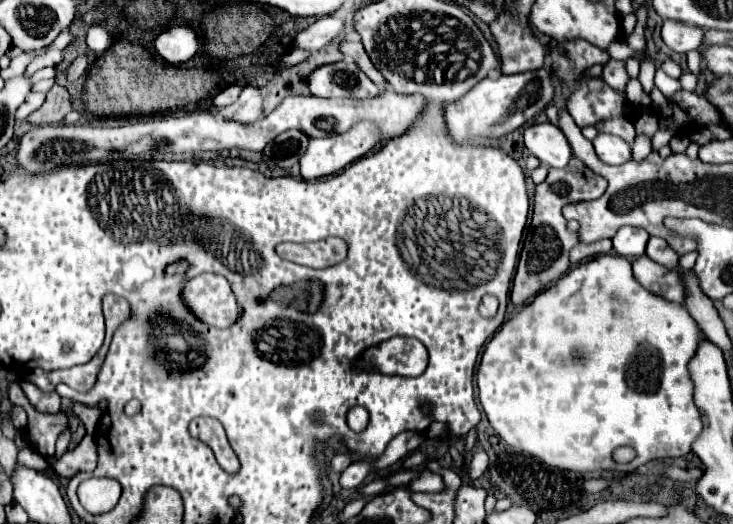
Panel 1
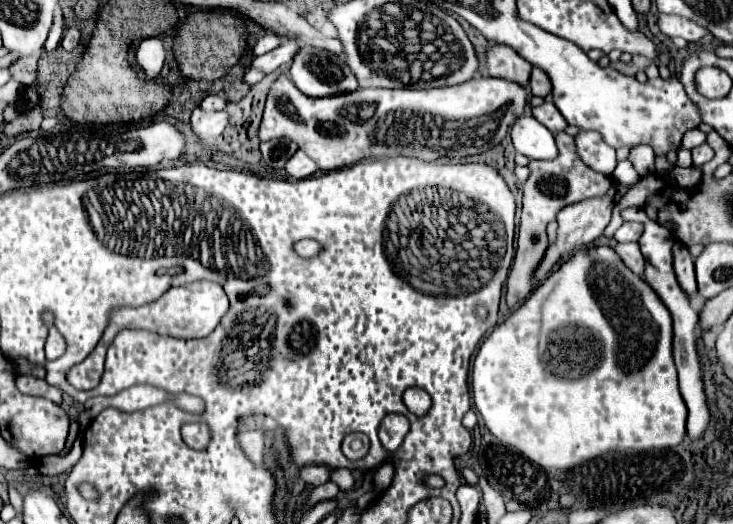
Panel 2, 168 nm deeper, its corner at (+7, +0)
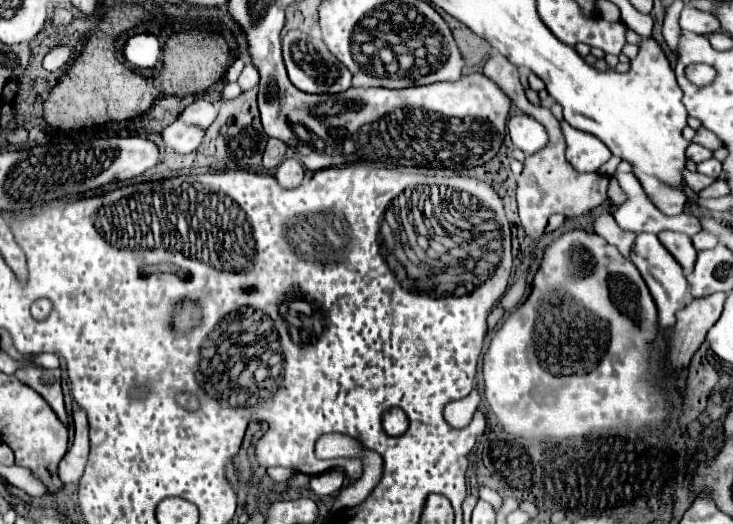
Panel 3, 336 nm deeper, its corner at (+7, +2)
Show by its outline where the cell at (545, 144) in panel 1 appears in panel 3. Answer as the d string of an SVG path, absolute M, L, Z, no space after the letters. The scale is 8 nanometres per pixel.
M513 115L507 121L507 129L515 147L519 147L525 155L533 155L545 147L549 141L545 127L529 115Z

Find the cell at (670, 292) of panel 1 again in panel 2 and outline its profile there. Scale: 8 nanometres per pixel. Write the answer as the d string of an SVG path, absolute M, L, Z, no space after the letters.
M617 243L615 245L615 253L623 259L623 263L637 273L639 277L643 277L643 269L645 269L645 259L639 251L639 243Z

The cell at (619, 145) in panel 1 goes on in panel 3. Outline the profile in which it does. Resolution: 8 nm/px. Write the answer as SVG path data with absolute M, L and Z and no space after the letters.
M565 121L561 123L561 129L567 141L567 159L577 171L595 173L603 163L609 161L611 151L605 147L605 143L597 141L589 133L581 133L579 129L573 129Z

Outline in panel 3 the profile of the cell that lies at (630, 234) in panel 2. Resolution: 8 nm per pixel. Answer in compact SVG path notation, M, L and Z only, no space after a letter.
M617 171L613 175L621 189L627 193L629 201L625 201L617 213L613 215L617 225L623 231L631 231L631 233L649 232L658 234L664 230L681 231L689 237L693 237L695 233L701 231L701 223L697 217L691 215L677 215L677 217L669 217L661 213L654 205L651 205L649 197L645 195L639 179L633 173L621 173Z

